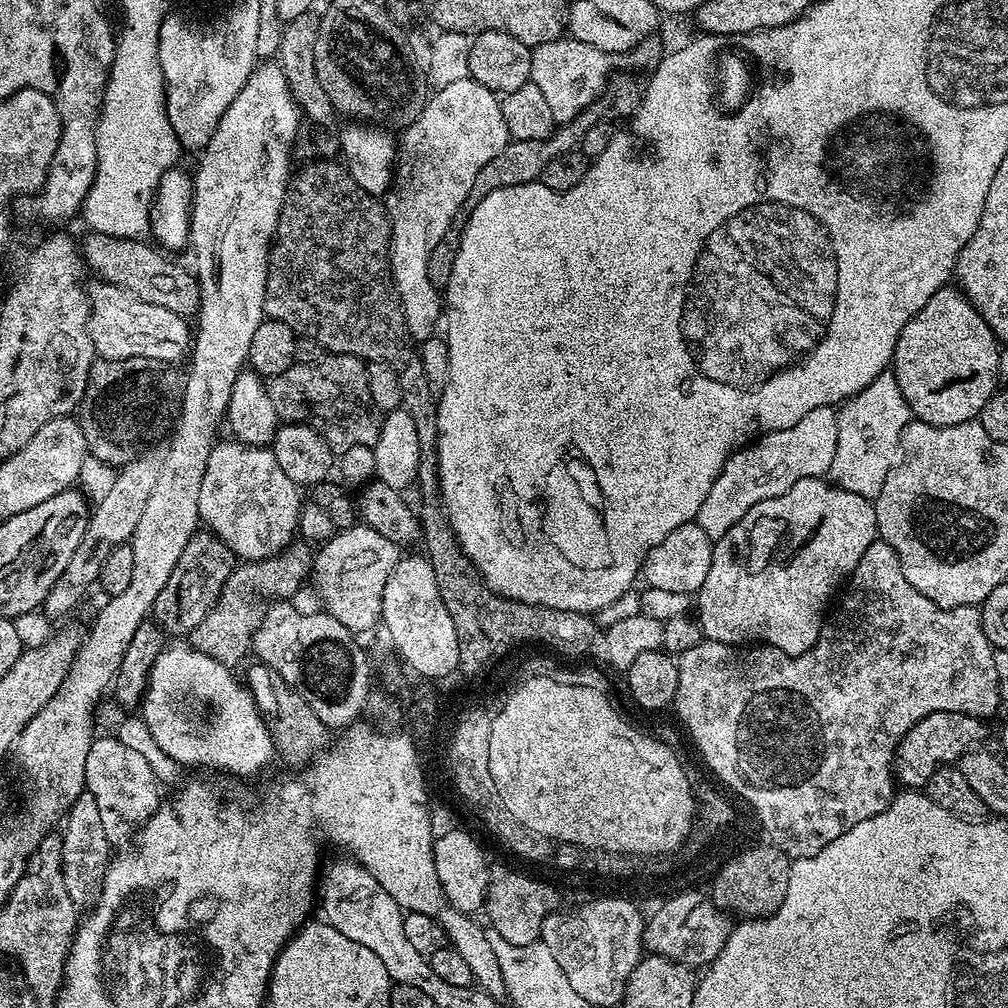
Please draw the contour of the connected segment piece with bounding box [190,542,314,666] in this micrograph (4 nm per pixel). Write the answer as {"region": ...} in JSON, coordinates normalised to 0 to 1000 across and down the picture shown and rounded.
{"region":[[[291,538],[275,552],[235,559],[208,609],[204,609],[204,613],[200,613],[188,628],[190,642],[212,653],[212,657],[241,660],[242,650],[250,647],[250,634],[264,606],[263,597],[282,597],[290,593],[307,574],[311,551],[311,545],[305,539]]]}

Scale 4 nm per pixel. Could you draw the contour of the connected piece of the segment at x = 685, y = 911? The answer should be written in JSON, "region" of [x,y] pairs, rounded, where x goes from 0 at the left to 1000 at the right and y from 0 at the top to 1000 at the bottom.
{"region":[[[680,883],[664,888],[658,894],[660,897],[647,910],[645,908],[642,910],[639,918],[639,938],[644,945],[660,948],[674,956],[681,956],[688,962],[694,962],[705,956],[708,950],[712,950],[712,946],[720,938],[722,926],[726,924],[728,917],[727,914],[722,914],[725,913],[723,906],[712,900],[699,886],[697,889],[690,884]]]}

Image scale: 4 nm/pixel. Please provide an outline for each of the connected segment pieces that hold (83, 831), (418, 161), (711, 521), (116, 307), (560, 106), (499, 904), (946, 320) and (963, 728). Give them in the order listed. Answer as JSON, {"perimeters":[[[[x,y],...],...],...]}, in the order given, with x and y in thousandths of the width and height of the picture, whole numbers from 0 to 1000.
{"perimeters":[[[[82,786],[69,799],[63,811],[62,824],[62,871],[65,871],[65,884],[75,896],[76,902],[83,903],[94,894],[99,887],[103,867],[107,862],[109,838],[105,831],[105,823],[101,820],[101,812],[97,809],[97,800],[88,786]]],[[[467,77],[458,81],[449,81],[446,85],[432,88],[426,94],[419,113],[411,117],[409,123],[400,128],[395,135],[395,150],[389,173],[389,183],[385,186],[379,201],[385,211],[387,229],[385,232],[385,263],[389,271],[390,285],[402,293],[402,310],[404,322],[410,338],[420,339],[434,328],[433,320],[438,317],[438,290],[433,287],[429,279],[429,250],[438,238],[445,233],[448,217],[457,213],[466,185],[474,177],[474,169],[498,153],[506,136],[502,129],[502,117],[498,117],[497,96],[482,89],[474,80]]],[[[825,403],[804,407],[804,411],[788,419],[788,423],[757,430],[753,435],[731,443],[716,462],[712,474],[708,474],[708,482],[704,482],[704,490],[700,490],[688,519],[696,522],[705,536],[712,537],[720,526],[724,526],[724,522],[728,522],[728,518],[752,502],[752,498],[780,490],[780,486],[796,474],[820,473],[823,458],[827,458],[827,442],[831,442],[829,411],[830,406]]],[[[95,280],[95,283],[87,286],[87,297],[91,303],[87,326],[98,356],[153,355],[174,362],[175,357],[182,358],[188,352],[188,318],[165,308],[165,304],[153,304],[153,300],[141,300],[141,296],[137,296],[132,290],[102,280]]],[[[557,38],[535,44],[533,48],[528,49],[527,82],[532,83],[534,89],[538,89],[546,105],[546,113],[550,113],[553,124],[557,124],[565,121],[577,108],[589,102],[591,96],[603,86],[608,72],[618,68],[615,66],[618,65],[619,60],[618,55],[608,55],[589,46],[581,46],[581,42]]],[[[489,856],[484,862],[484,886],[480,892],[479,908],[484,908],[487,924],[498,927],[503,935],[512,938],[531,937],[536,933],[536,910],[547,905],[549,892],[554,888],[547,876],[539,877],[531,868],[522,871],[520,866],[509,868],[502,856]]],[[[938,284],[895,323],[883,368],[889,372],[895,395],[899,395],[908,416],[932,425],[950,423],[968,417],[974,403],[990,387],[991,344],[988,332],[955,289],[948,284]]],[[[924,706],[919,708],[894,732],[889,741],[887,770],[898,783],[913,784],[933,763],[947,759],[957,748],[965,745],[976,730],[977,715],[970,710],[951,706]]]]}

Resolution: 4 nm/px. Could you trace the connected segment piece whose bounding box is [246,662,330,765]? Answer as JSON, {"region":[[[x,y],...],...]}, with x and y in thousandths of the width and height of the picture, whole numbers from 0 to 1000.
{"region":[[[257,657],[248,659],[245,660],[244,682],[266,721],[271,743],[276,747],[277,753],[279,750],[286,758],[305,759],[311,750],[326,741],[327,723],[317,715],[315,708],[312,708],[312,704],[308,704],[307,698],[294,686],[284,681],[282,674],[273,665]]]}

